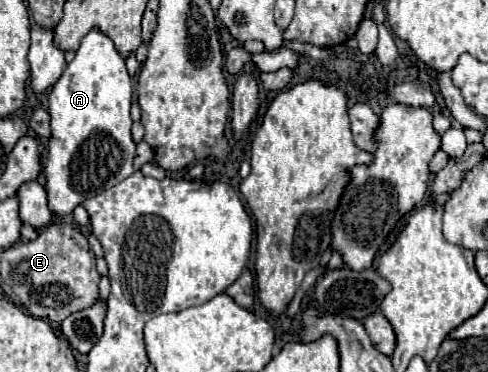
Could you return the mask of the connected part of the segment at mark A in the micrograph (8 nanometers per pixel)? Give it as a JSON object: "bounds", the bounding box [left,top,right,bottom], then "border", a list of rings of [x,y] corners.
{"bounds":[45,31,135,217],"border":[[[99,31],[83,37],[75,59],[49,93],[51,139],[47,145],[45,191],[55,217],[67,217],[89,197],[135,173],[135,141],[131,137],[131,79],[113,41]]]}

